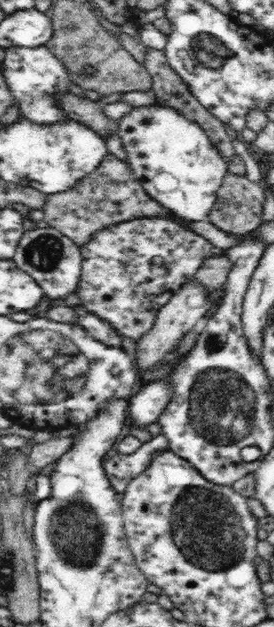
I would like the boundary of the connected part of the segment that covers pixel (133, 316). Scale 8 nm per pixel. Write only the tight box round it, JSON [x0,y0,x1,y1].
[74,212,225,344]

